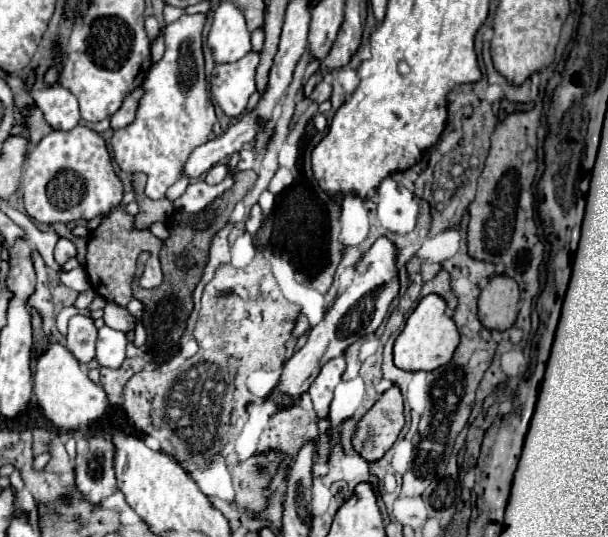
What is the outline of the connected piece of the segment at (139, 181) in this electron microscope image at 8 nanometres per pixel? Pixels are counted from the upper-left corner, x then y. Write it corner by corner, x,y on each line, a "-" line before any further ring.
135,173
133,175
133,189
135,189
135,201
139,205
139,215
135,217
135,227
137,229
147,229
155,221
165,221
173,213
173,205
167,199
153,201
145,197
143,187
145,187
145,173

